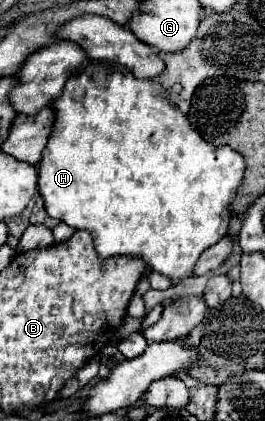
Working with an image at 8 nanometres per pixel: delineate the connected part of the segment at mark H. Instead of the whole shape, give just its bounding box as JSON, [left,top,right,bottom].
[38,60,244,280]

